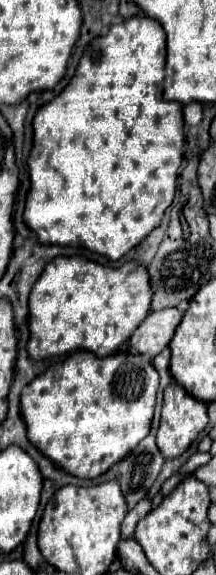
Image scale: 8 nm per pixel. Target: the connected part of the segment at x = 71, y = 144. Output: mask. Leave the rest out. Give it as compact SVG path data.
M135 16L129 20L123 20L105 36L95 38L85 54L79 60L79 66L71 78L71 82L63 88L59 96L55 96L51 102L39 108L39 112L33 118L33 148L29 154L29 176L31 176L31 188L27 194L25 204L25 224L37 234L37 240L41 244L59 244L59 246L75 246L81 244L93 252L105 254L111 260L119 260L123 254L127 254L133 246L137 246L151 230L157 228L157 224L163 218L163 212L173 202L175 190L177 190L177 170L181 166L181 148L185 142L185 128L183 128L183 114L181 104L177 102L163 102L161 98L161 84L165 76L165 32L161 24L147 16Z

